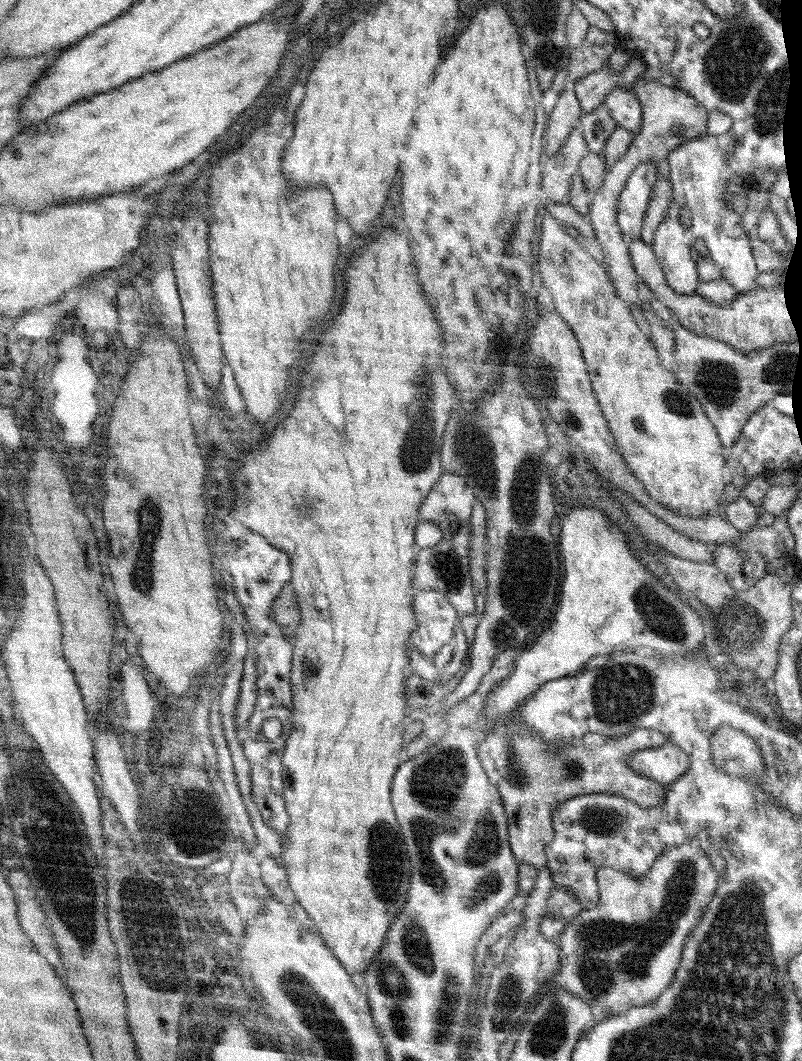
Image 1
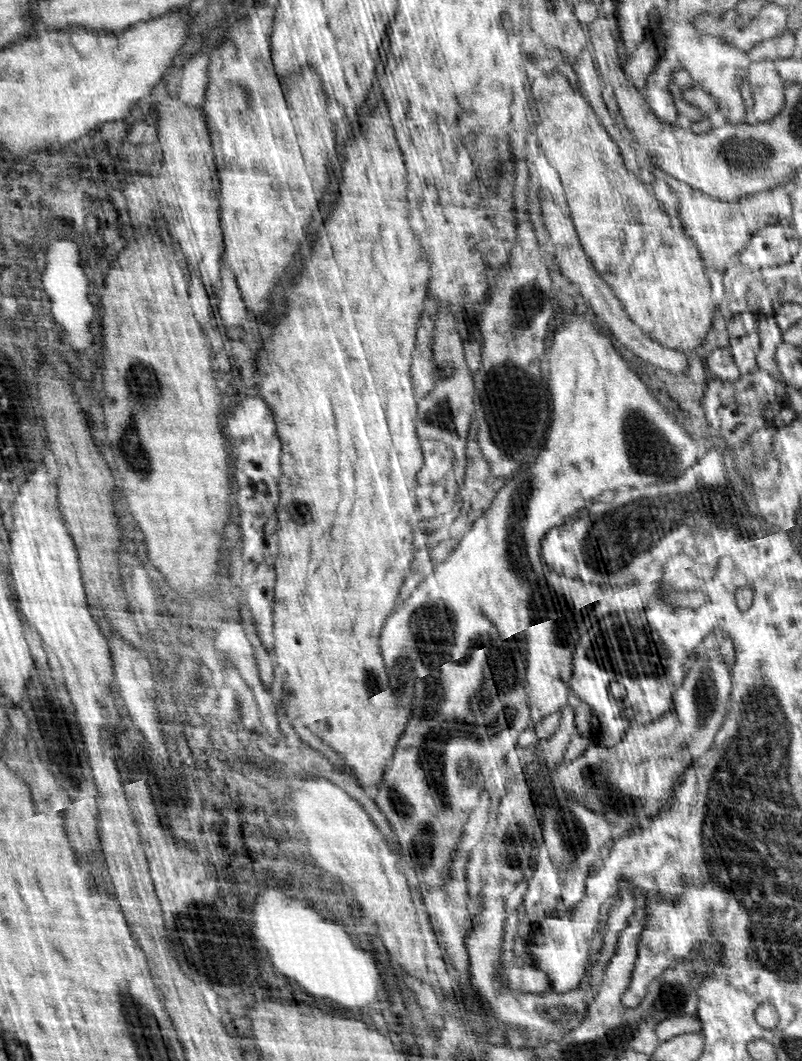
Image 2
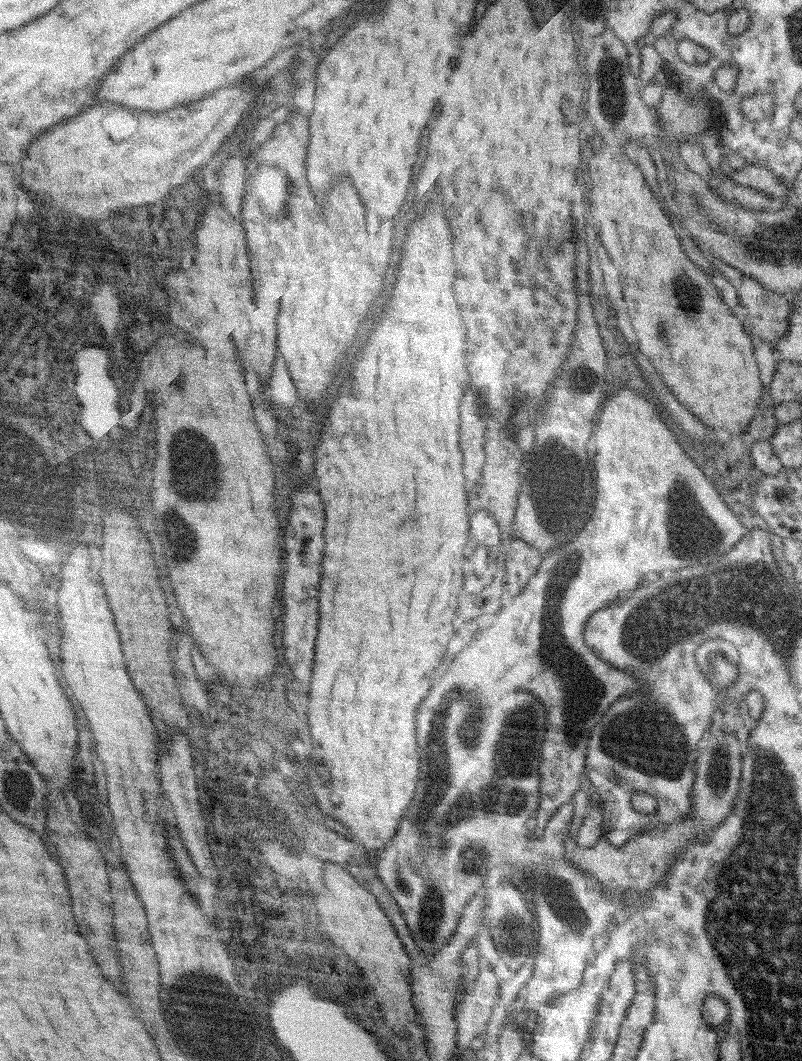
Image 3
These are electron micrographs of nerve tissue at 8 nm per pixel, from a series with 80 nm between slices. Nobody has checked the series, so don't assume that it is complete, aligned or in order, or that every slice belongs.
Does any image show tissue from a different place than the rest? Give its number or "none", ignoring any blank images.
none

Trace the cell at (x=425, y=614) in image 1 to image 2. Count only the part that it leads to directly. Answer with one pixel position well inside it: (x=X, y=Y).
(x=439, y=458)

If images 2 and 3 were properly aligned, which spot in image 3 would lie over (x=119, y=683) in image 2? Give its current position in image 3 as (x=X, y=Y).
(x=152, y=747)

